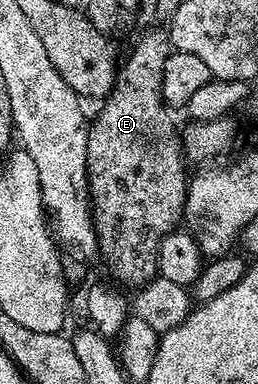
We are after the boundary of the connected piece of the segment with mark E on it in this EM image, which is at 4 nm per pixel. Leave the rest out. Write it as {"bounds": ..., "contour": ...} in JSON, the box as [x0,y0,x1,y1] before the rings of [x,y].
{"bounds":[87,27,189,286],"contour":[[[161,27],[151,28],[135,44],[135,49],[127,56],[127,61],[120,63],[115,76],[115,85],[111,87],[111,92],[102,101],[103,109],[95,116],[95,121],[90,121],[87,128],[87,191],[91,201],[91,225],[95,227],[95,242],[98,255],[103,255],[103,260],[107,263],[107,268],[123,284],[135,284],[142,286],[149,280],[156,279],[159,271],[159,243],[164,236],[176,231],[183,220],[183,206],[187,197],[187,185],[189,183],[188,173],[183,173],[183,164],[185,165],[185,153],[181,143],[180,133],[175,133],[175,124],[171,121],[172,113],[168,111],[163,103],[163,94],[161,92],[161,78],[163,77],[163,67],[165,58],[173,51],[171,41],[168,39],[168,33]]]}

